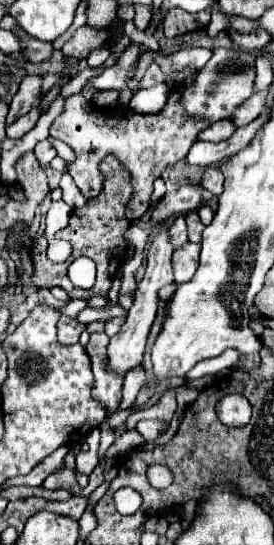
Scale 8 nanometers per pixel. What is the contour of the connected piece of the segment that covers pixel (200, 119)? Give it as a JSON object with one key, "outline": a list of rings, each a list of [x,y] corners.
{"outline":[[[215,48],[211,60],[197,72],[195,82],[191,86],[183,86],[183,84],[175,86],[169,92],[169,100],[167,100],[165,108],[159,114],[137,114],[137,112],[133,112],[127,106],[119,106],[119,108],[113,106],[113,108],[107,108],[107,110],[99,112],[99,108],[95,104],[87,102],[83,94],[73,94],[73,96],[65,98],[63,112],[53,120],[51,136],[63,140],[65,144],[69,144],[73,148],[73,152],[77,154],[75,162],[69,164],[67,168],[69,168],[69,174],[73,176],[75,184],[81,188],[81,192],[87,198],[95,198],[101,192],[103,186],[99,182],[99,164],[103,162],[105,156],[113,154],[121,162],[121,166],[129,172],[129,176],[131,176],[133,194],[131,194],[131,200],[126,206],[126,216],[131,221],[138,220],[149,208],[149,198],[151,198],[151,192],[153,192],[153,182],[161,176],[161,172],[167,166],[173,166],[175,162],[185,160],[189,148],[195,144],[197,134],[203,128],[211,126],[217,120],[229,118],[233,114],[233,110],[243,100],[247,100],[253,94],[253,80],[255,80],[255,54],[247,54],[247,52],[241,52],[241,50]]]}

